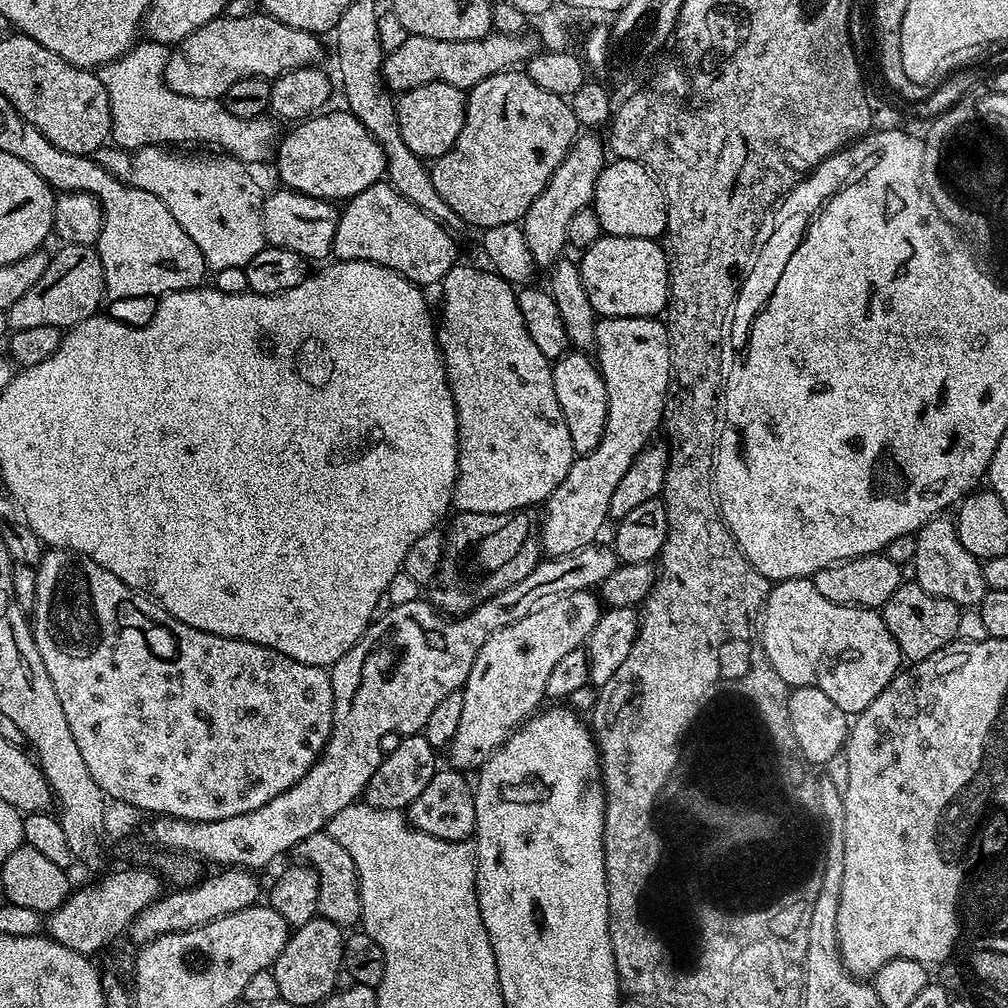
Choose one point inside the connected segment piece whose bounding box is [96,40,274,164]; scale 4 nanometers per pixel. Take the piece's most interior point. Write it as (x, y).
(143, 109)

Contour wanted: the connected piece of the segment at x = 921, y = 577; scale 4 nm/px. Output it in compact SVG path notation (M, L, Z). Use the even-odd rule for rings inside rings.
M941 514L934 520L926 521L920 531L915 533L916 553L911 560L911 567L916 567L915 583L938 598L946 598L961 606L979 605L985 592L989 591L984 581L984 569L981 561L970 550L962 546L956 533L956 525L947 515Z

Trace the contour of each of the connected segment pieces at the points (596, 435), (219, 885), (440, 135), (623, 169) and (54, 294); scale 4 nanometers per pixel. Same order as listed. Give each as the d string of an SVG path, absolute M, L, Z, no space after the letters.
M569 350L552 364L552 377L558 406L566 418L566 430L570 430L573 453L594 451L602 438L608 417L606 386L595 359L587 351Z
M225 867L214 876L208 876L204 881L193 882L172 893L161 895L128 927L127 939L132 939L136 946L149 944L159 936L194 930L198 926L206 926L226 914L234 914L238 910L246 910L250 905L261 899L260 884L256 881L257 873L246 868Z
M430 82L426 86L410 89L396 100L402 142L406 142L412 153L421 158L435 158L452 151L458 134L462 134L467 105L465 89L446 82Z
M613 159L611 162L605 163L602 174L598 174L598 182L590 206L598 214L601 233L609 236L656 240L663 237L664 232L668 229L668 202L664 191L661 190L660 183L656 181L655 176L637 160Z
M64 244L57 256L48 261L46 270L14 306L6 313L9 329L17 332L30 330L31 327L54 326L61 330L73 328L86 318L101 311L100 303L106 300L102 258L91 244L78 246Z

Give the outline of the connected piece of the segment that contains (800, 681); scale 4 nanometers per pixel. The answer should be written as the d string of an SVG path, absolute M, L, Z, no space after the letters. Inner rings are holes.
M811 579L782 580L768 589L768 600L758 624L760 645L774 670L792 688L817 688L834 701L846 714L859 714L886 690L886 686L902 668L902 657L894 634L886 626L883 615L875 608L855 608L849 604L830 602L818 594Z

